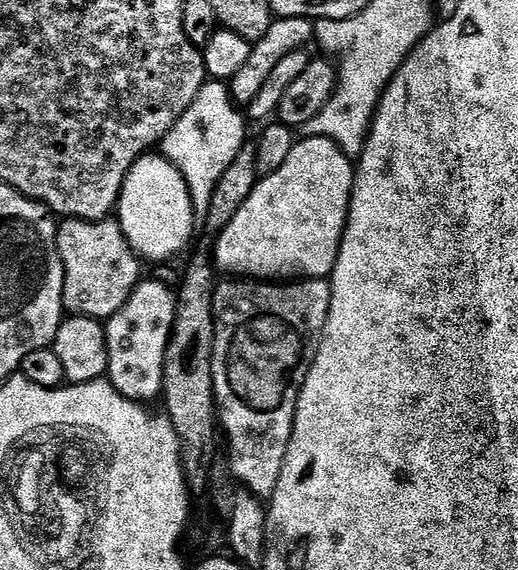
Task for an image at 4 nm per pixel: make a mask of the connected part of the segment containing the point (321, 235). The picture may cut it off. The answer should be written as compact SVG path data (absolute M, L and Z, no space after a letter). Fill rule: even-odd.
M321 136L300 138L293 143L286 162L278 166L278 170L267 173L263 177L261 184L257 183L253 187L251 194L246 198L244 205L234 214L234 218L224 228L223 235L226 236L244 236L240 244L244 248L261 248L268 257L259 256L256 252L244 252L237 258L236 264L244 273L252 278L324 278L336 267L336 257L340 255L340 241L344 239L344 230L348 223L348 209L352 202L352 178L354 175L354 164L349 157L344 155L342 149L337 147L332 140L326 140Z

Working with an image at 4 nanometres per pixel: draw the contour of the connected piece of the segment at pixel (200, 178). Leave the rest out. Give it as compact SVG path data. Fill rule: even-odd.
M210 80L200 88L194 110L186 112L185 122L177 125L176 146L166 154L187 182L195 213L207 213L215 188L242 148L246 124L238 111L232 103L229 87L223 81Z

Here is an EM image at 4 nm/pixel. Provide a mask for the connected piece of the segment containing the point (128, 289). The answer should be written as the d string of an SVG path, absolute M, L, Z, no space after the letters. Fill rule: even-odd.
M65 219L56 233L56 248L64 264L64 306L72 316L89 316L91 320L107 322L141 283L141 261L127 244L115 219L91 222Z

